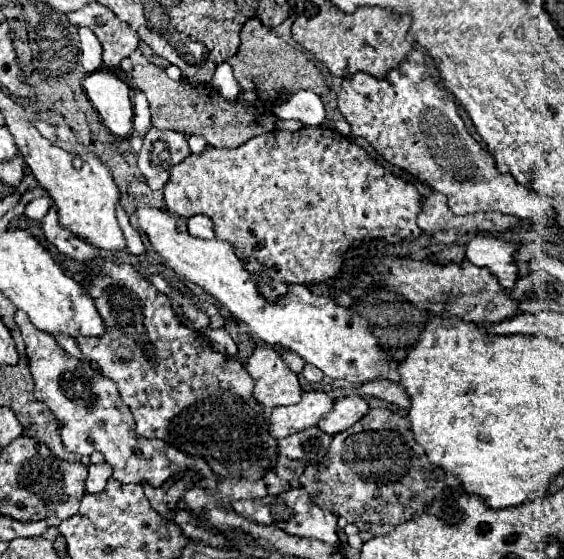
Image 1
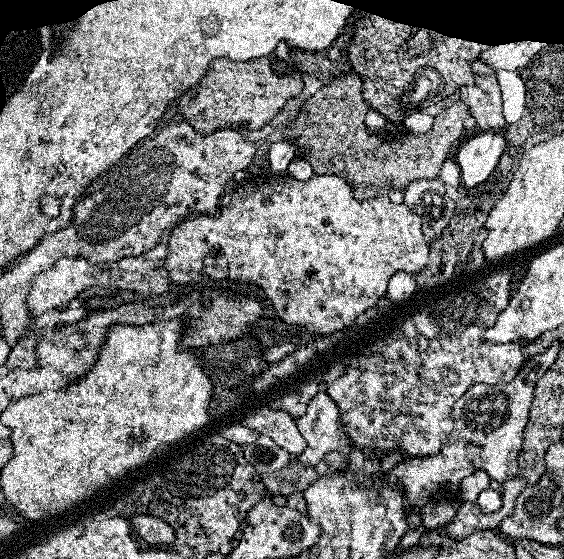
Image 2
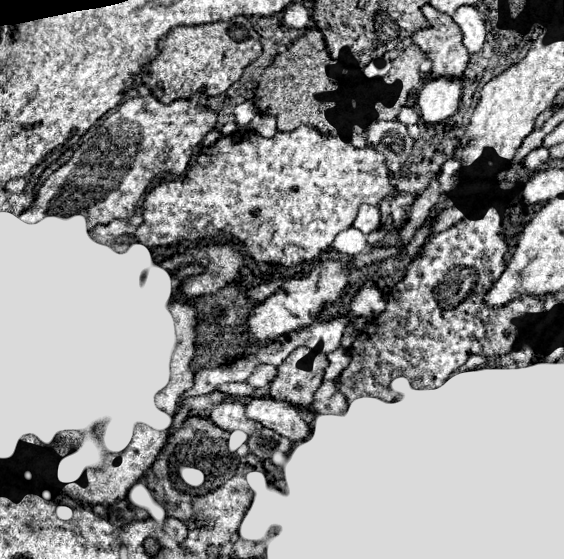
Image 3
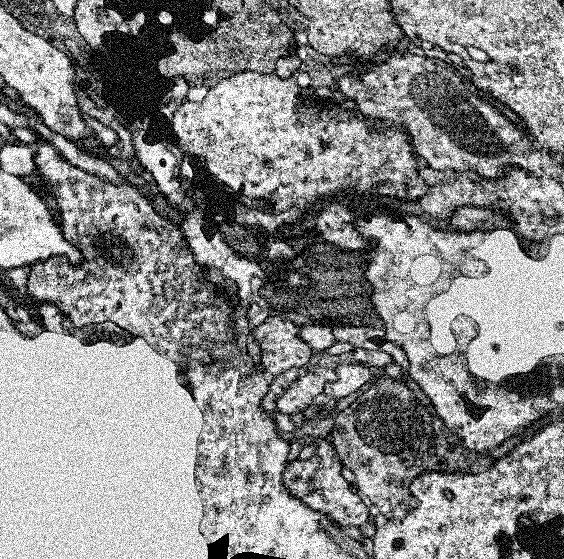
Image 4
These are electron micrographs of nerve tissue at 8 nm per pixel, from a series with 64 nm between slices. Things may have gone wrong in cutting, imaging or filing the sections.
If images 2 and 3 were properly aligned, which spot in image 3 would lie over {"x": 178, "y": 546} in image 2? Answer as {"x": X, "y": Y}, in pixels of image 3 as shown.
{"x": 187, "y": 542}

